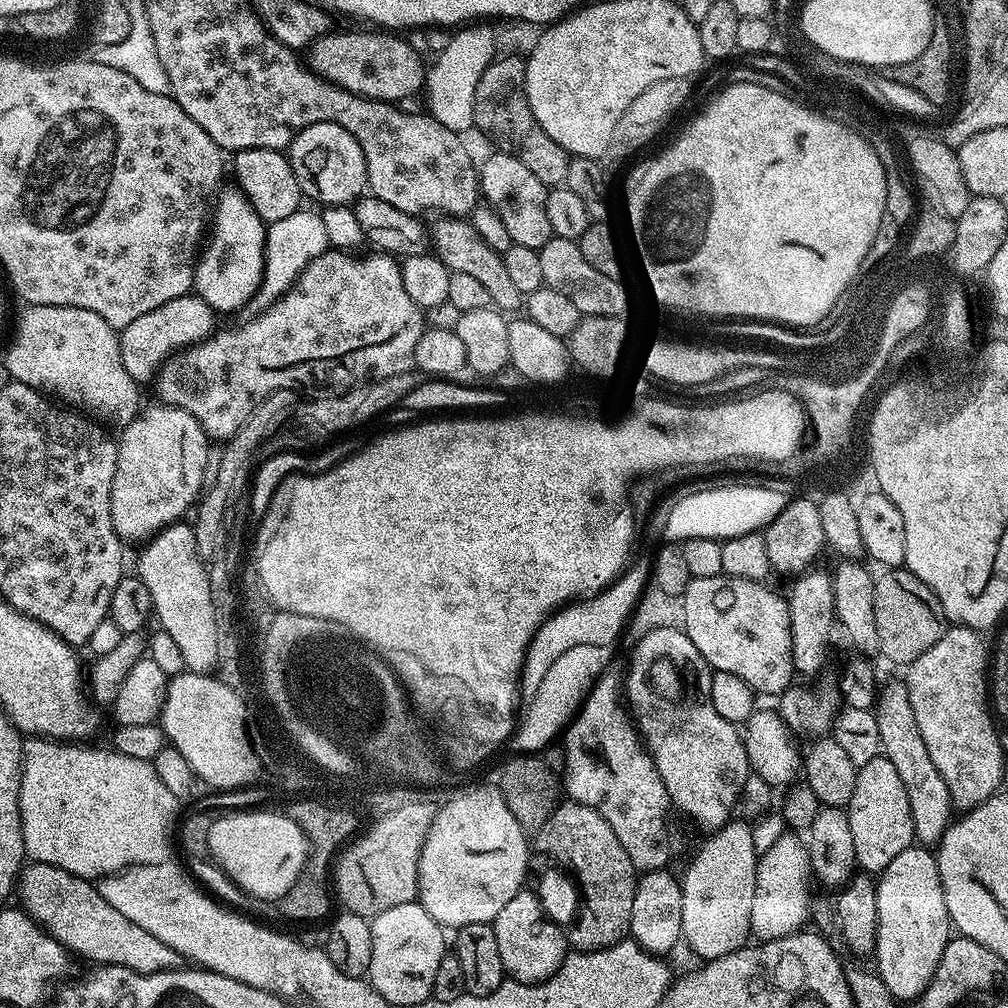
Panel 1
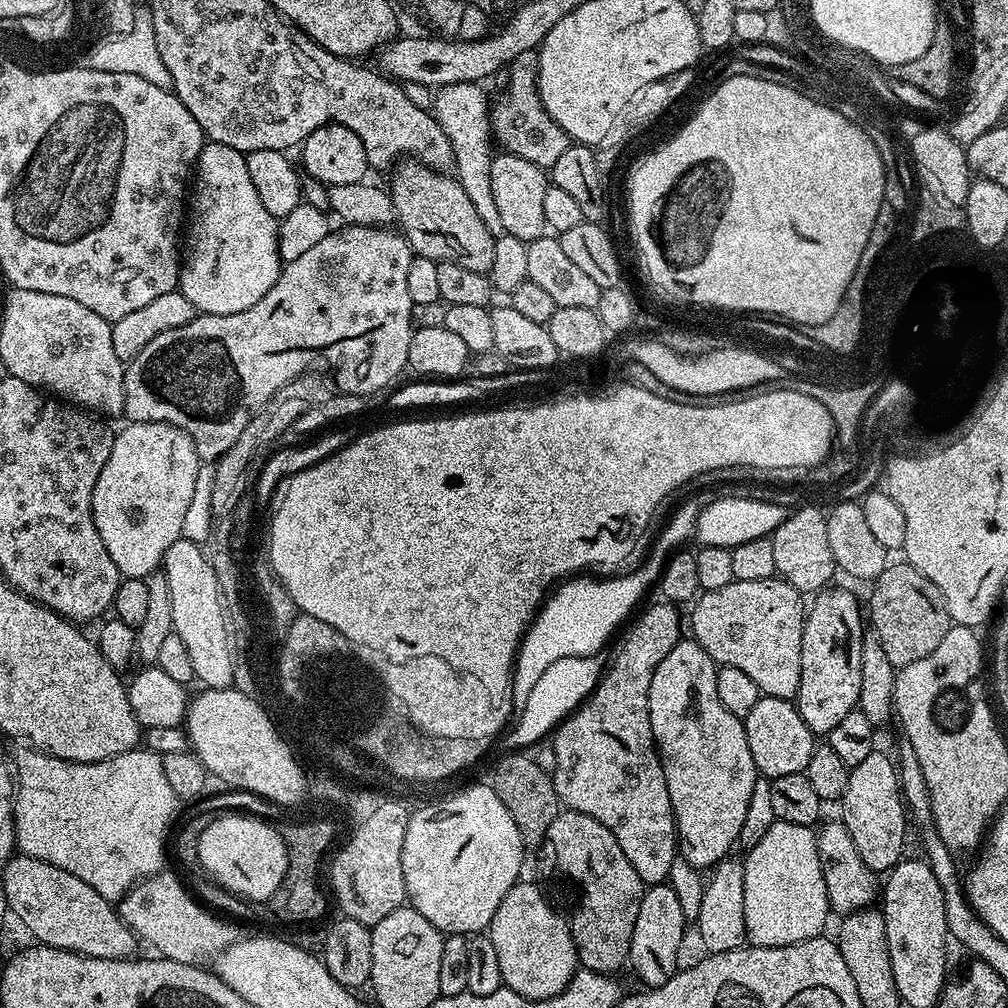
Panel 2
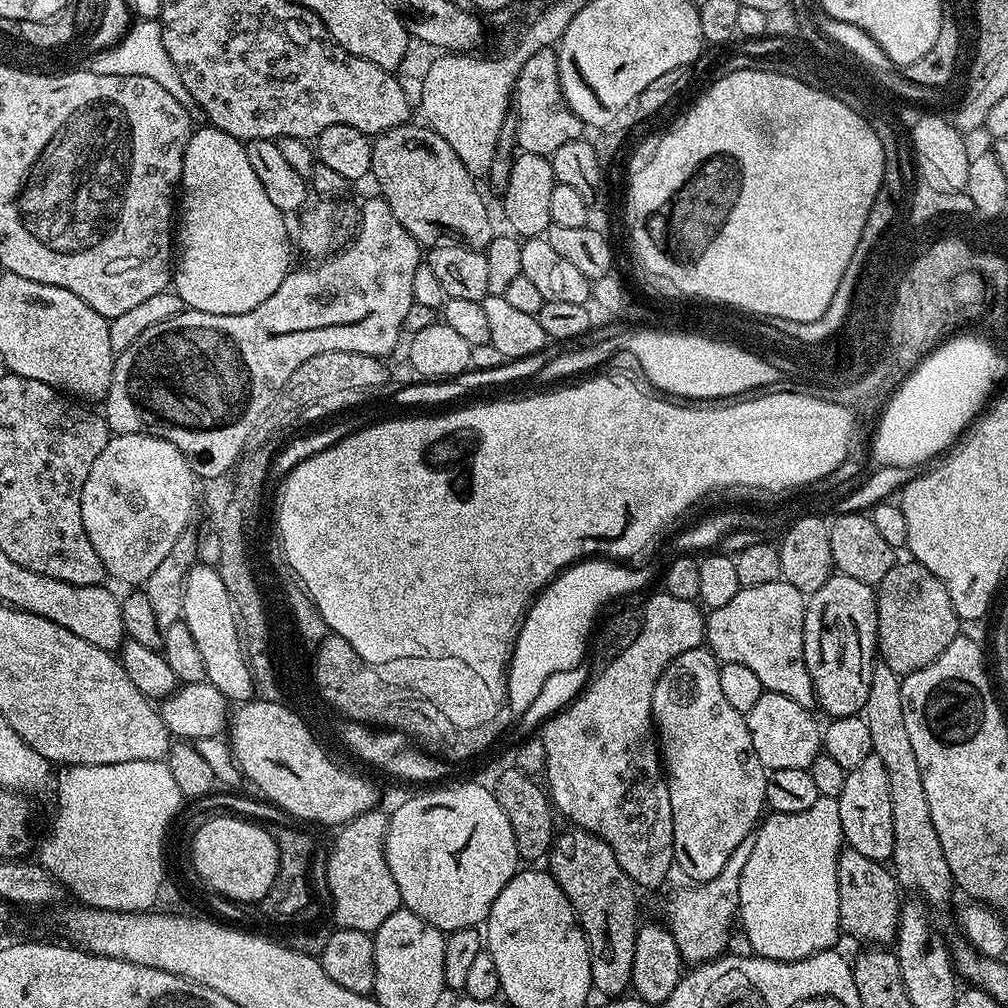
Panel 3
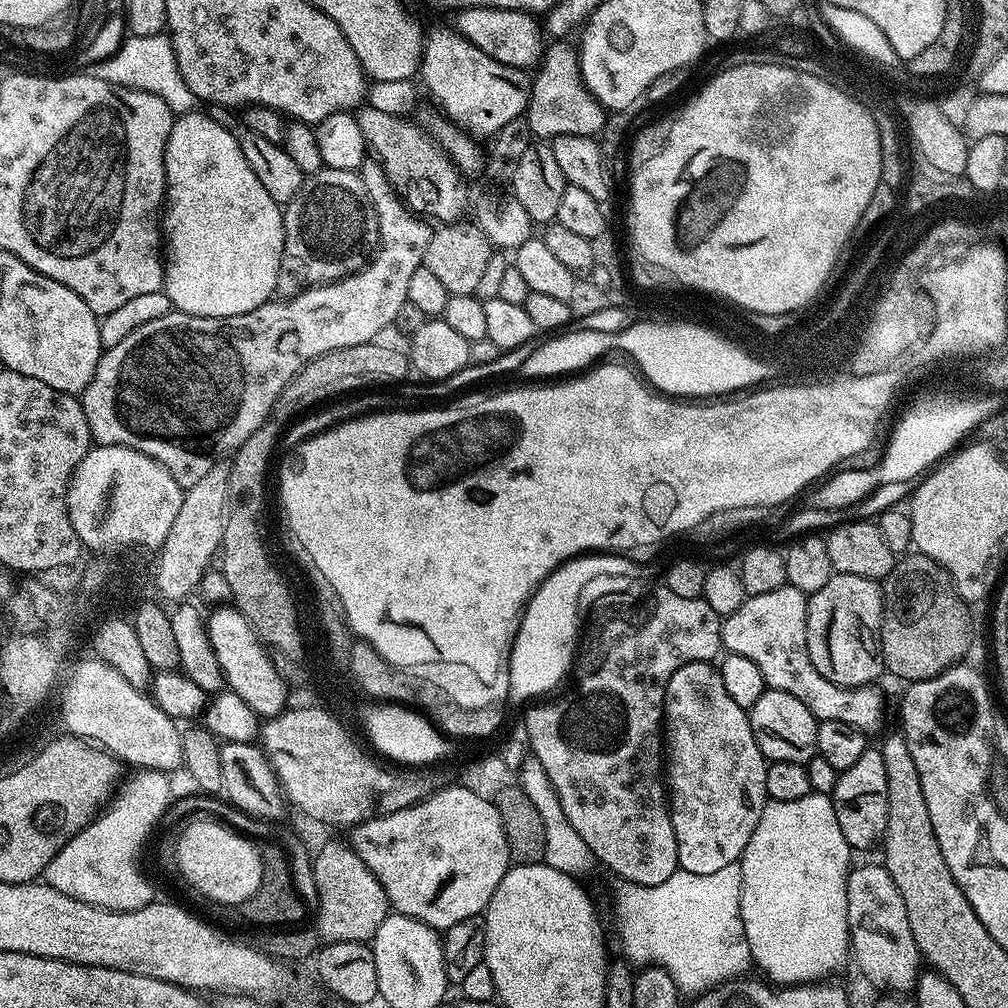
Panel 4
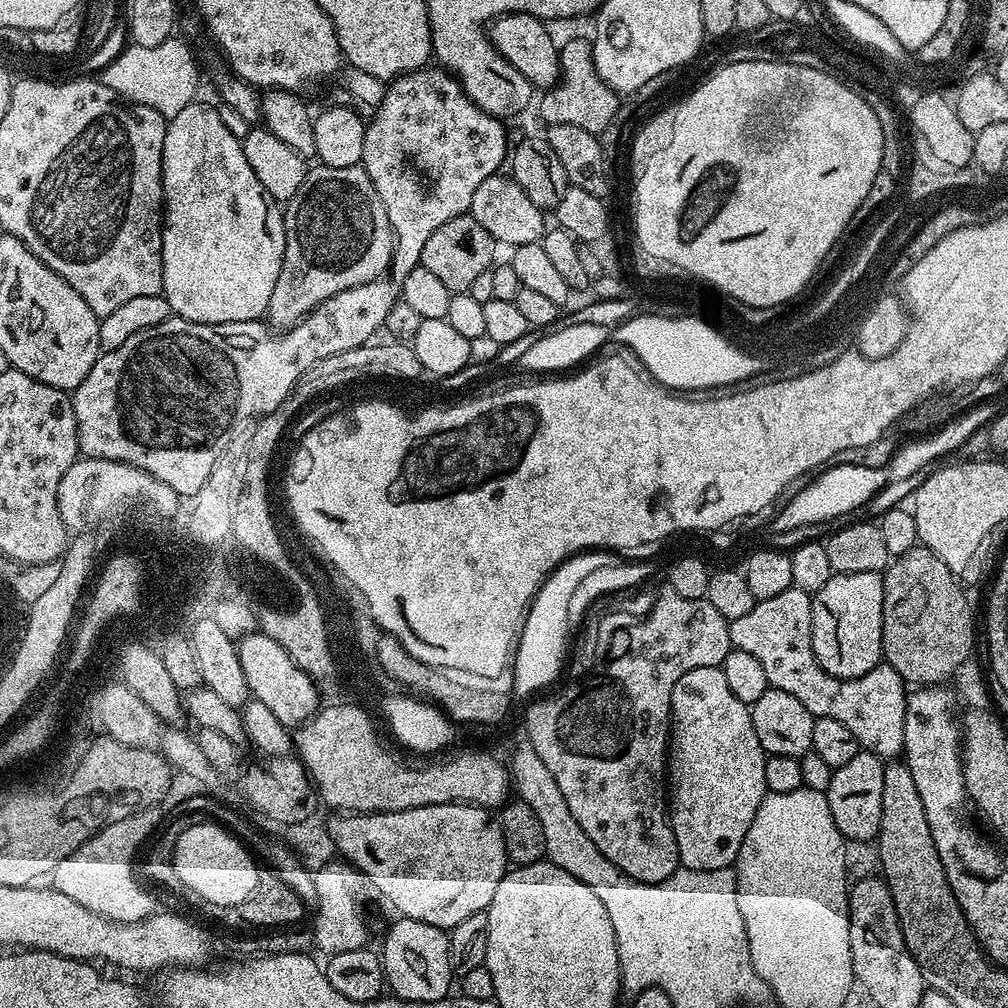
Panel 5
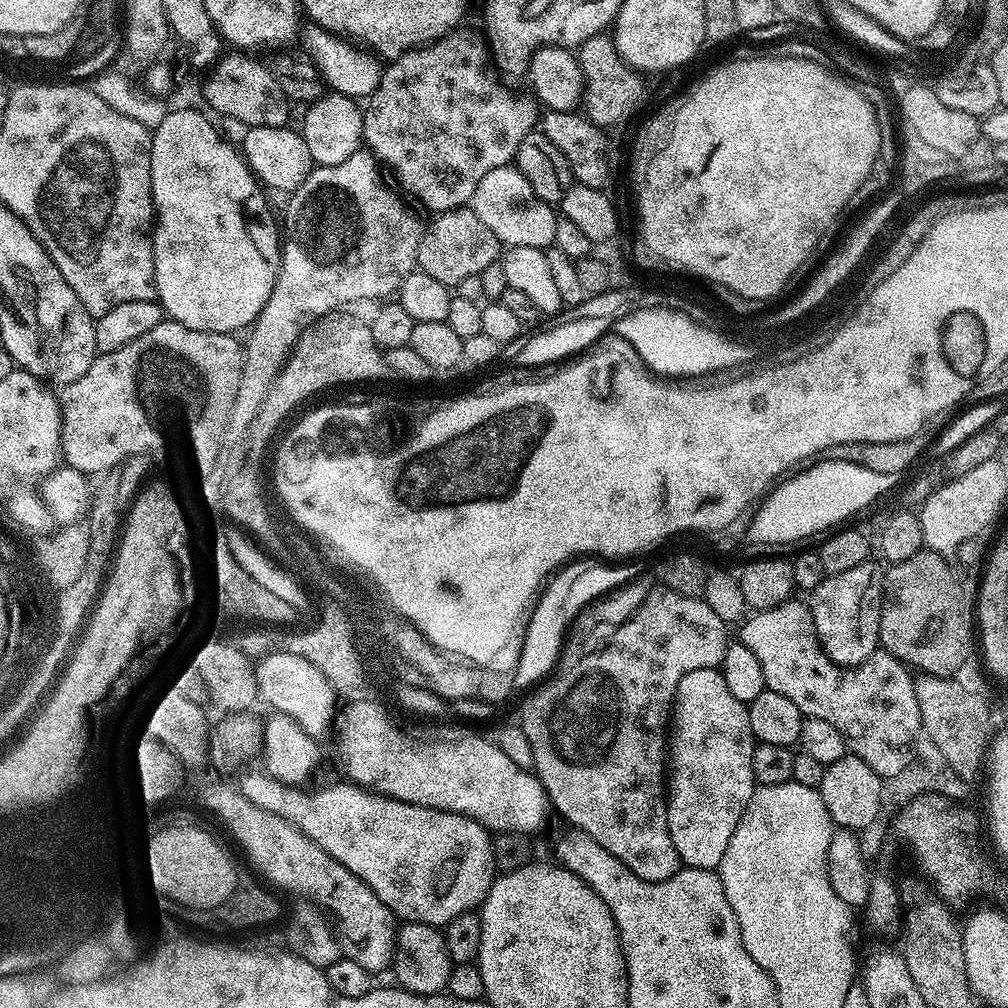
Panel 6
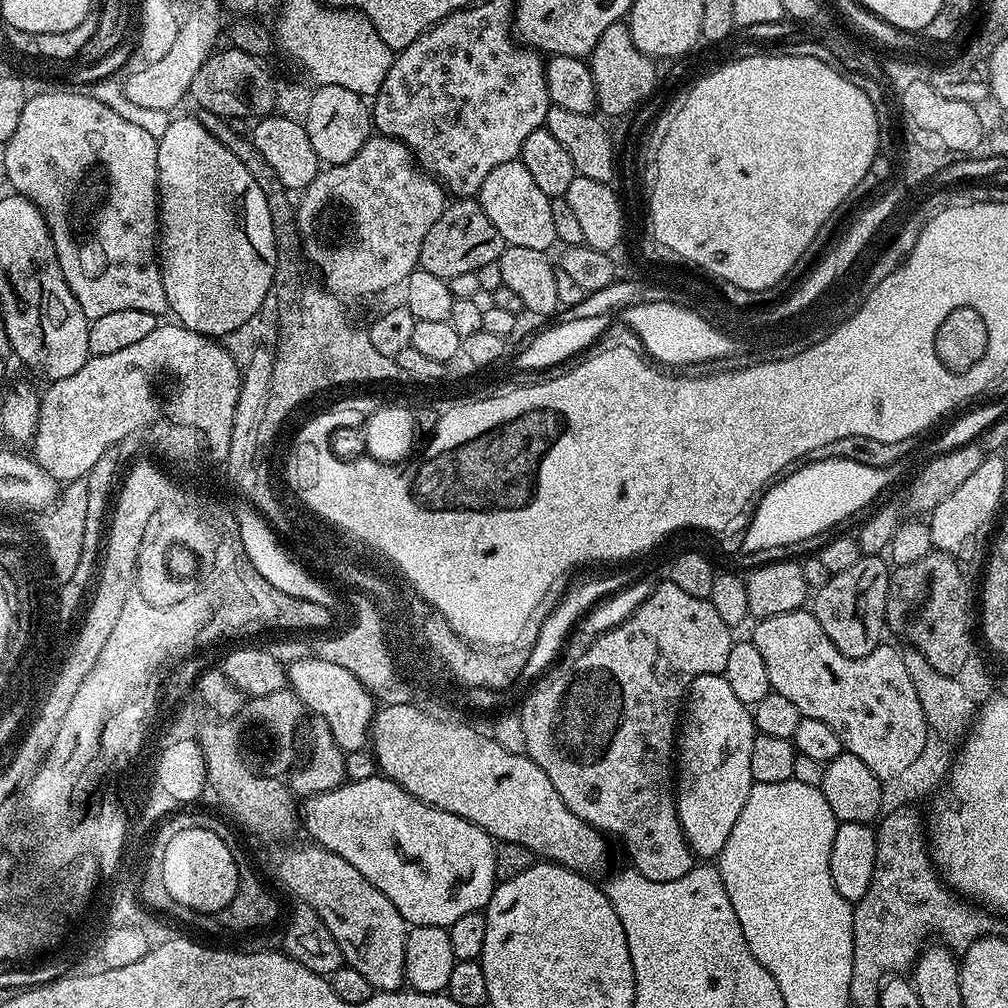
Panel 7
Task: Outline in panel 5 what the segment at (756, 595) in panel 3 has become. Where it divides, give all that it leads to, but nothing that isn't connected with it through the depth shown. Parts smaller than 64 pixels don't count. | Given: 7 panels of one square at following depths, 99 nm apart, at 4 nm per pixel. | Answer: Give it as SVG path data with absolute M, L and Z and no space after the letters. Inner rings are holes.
M800 588L782 590L775 598L758 600L754 607L731 621L728 633L733 648L754 654L769 685L794 694L815 718L835 718L847 726L861 749L881 758L896 758L904 750L906 702L910 692L904 679L883 662L853 680L831 676L818 662L812 645L812 596Z

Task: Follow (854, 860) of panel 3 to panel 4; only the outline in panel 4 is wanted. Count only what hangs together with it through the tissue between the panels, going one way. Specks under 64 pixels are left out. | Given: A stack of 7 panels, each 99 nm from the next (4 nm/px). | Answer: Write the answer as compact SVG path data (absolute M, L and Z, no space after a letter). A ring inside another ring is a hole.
M883 863L859 864L849 871L846 882L851 955L854 960L856 956L857 966L870 983L894 994L911 993L922 971L922 957L914 942L914 930L910 930L910 918L906 918L906 902L902 902L902 894L898 894L898 886L894 886L894 878Z

